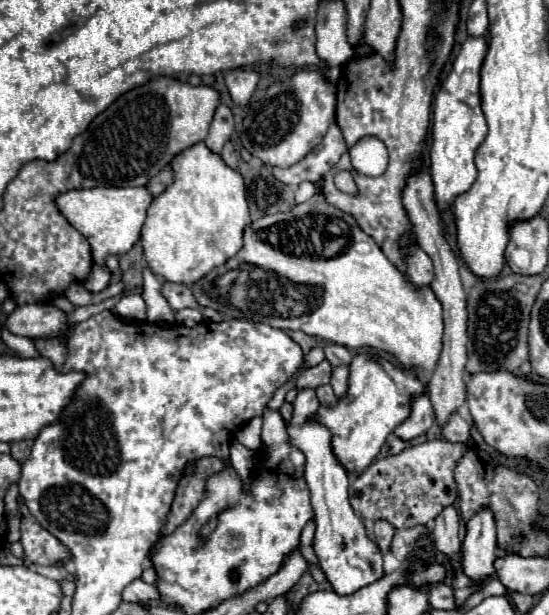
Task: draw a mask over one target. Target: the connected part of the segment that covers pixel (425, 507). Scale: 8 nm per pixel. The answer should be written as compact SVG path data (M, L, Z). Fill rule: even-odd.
M432 440L420 446L408 446L394 456L382 456L352 478L348 486L350 504L362 520L388 520L394 528L432 524L434 518L458 496L454 464L462 460L462 452L466 452L464 444Z

